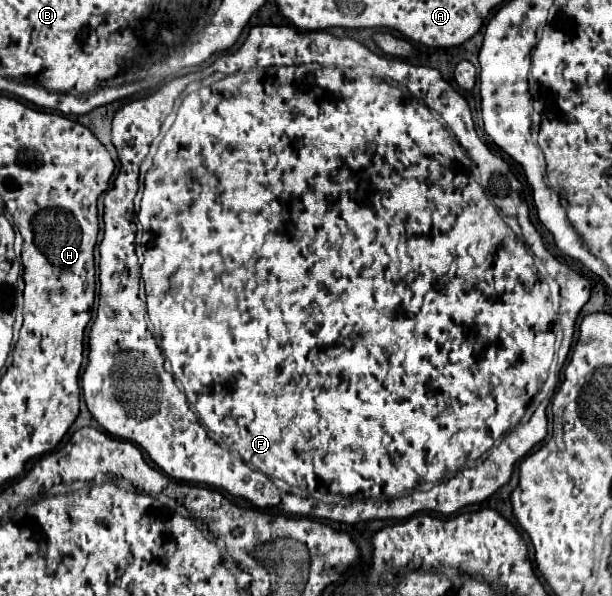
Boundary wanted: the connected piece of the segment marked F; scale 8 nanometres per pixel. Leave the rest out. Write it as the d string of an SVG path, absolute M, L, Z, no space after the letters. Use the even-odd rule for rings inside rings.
M259 25L259 27L253 27L253 29L251 29L251 31L249 31L249 35L247 35L247 41L245 41L245 43L243 43L243 47L241 47L241 49L239 49L239 51L237 51L237 53L235 53L235 55L221 55L221 57L219 57L219 59L216 59L216 60L215 60L215 63L213 63L213 65L211 65L211 66L208 66L208 67L206 67L206 68L204 68L204 69L202 69L202 70L199 70L199 71L195 71L195 72L192 72L192 73L189 73L189 74L187 74L187 75L185 75L185 76L182 76L182 77L177 77L177 78L173 78L173 79L171 79L171 80L169 80L169 81L167 81L167 82L166 82L166 83L165 83L165 85L163 85L163 87L161 87L161 89L157 89L157 91L153 91L153 93L151 93L151 95L149 95L149 97L143 97L143 99L135 99L135 101L131 101L131 103L127 103L127 105L123 105L123 107L121 107L121 109L119 109L119 111L117 111L117 113L115 113L115 117L113 117L113 145L115 145L115 149L117 149L117 155L119 155L119 163L121 163L121 167L119 167L119 173L117 173L117 177L115 177L115 181L113 181L113 187L111 187L111 189L109 189L109 191L107 191L107 193L105 193L105 199L103 199L103 205L105 205L105 211L103 211L103 227L105 227L105 229L103 229L103 241L101 241L101 245L99 245L99 253L101 253L101 259L99 259L99 283L101 283L101 291L99 291L99 307L97 307L97 316L96 316L96 319L95 319L95 321L93 321L93 327L91 327L91 331L89 331L89 361L87 361L87 367L85 367L85 373L83 373L83 377L81 377L81 385L83 385L83 393L85 393L85 403L87 403L87 407L89 407L89 411L91 411L91 415L93 415L93 417L95 417L95 419L97 419L97 421L99 421L99 425L101 425L101 427L105 427L105 429L107 429L107 431L109 431L109 433L111 433L111 435L115 435L115 437L121 437L121 439L127 439L127 441L133 441L133 443L137 443L137 445L139 445L139 447L143 447L143 449L145 449L145 451L147 451L147 453L149 453L149 457L151 457L151 459L153 459L153 463L155 463L155 465L157 465L157 467L159 467L159 469L161 469L161 471L165 471L165 473L167 473L167 475L169 475L169 477L173 477L173 479L179 479L179 481L189 481L189 483L205 483L205 485L213 485L213 487L219 487L219 489L225 489L225 491L227 491L227 493L229 493L229 495L233 495L233 497L237 497L237 499L245 499L245 501L249 501L249 503L251 503L251 505L253 505L253 507L255 507L255 509L275 509L275 507L277 507L277 505L281 505L281 509L285 509L285 513L287 513L287 515L299 515L299 517L313 517L313 519L331 519L331 521L339 521L339 523L351 523L351 525L353 525L353 523L359 523L359 521L369 521L369 519L409 519L409 517L413 517L413 515L417 515L417 513L441 513L441 515L445 515L445 517L449 517L449 515L453 515L453 513L455 513L455 511L459 511L459 509L461 509L461 507L465 507L465 505L473 505L473 503L481 503L481 501L485 501L485 499L487 499L487 497L491 497L491 495L493 495L493 493L495 493L495 491L497 491L497 489L499 489L499 487L503 487L503 485L507 485L507 483L509 483L509 479L511 479L511 475L513 475L513 467L515 467L515 463L517 463L517 461L519 461L519 459L523 459L523 457L525 457L525 455L527 455L527 453L529 453L529 451L531 451L531 447L533 447L533 445L537 445L537 443L540 443L540 442L541 442L541 441L542 441L542 440L543 440L543 439L545 439L545 437L546 437L546 436L547 436L547 415L545 415L545 407L547 407L547 405L545 405L545 403L541 403L541 405L539 405L539 407L537 407L537 409L535 409L535 411L533 411L533 415L531 415L531 421L527 421L527 423L529 423L529 425L527 425L527 423L525 423L525 425L517 425L517 423L519 423L519 421L521 421L521 417L523 417L523 415L525 415L525 411L527 411L527 407L529 407L529 403L531 403L531 399L533 399L533 397L535 397L535 395L537 395L537 391L539 391L539 389L541 389L541 385L543 385L543 383L545 383L545 379L547 379L547 371L549 371L549 368L550 368L550 365L551 365L551 363L552 363L552 361L553 361L553 357L554 357L554 354L555 354L555 351L556 351L556 346L555 346L555 345L556 345L556 343L558 343L558 337L563 337L563 341L561 341L561 347L559 347L559 359L565 359L565 357L567 357L567 353L569 353L569 347L571 347L571 341L573 341L573 333L575 333L575 321L577 321L577 315L579 315L579 311L581 311L581 309L583 309L583 305L585 305L585 303L587 303L587 301L589 301L589 297L591 297L591 285L589 285L589 281L587 281L587 279L585 279L585 277L581 277L581 275L579 275L579 273L575 273L575 271L573 271L573 269L569 269L569 267L567 267L567 265L565 265L565 263L559 263L559 261L557 261L557 258L556 258L556 257L555 257L555 256L553 256L553 255L551 255L551 253L549 253L549 251L547 251L547 249L545 249L545 246L544 246L544 243L543 243L543 241L542 241L542 237L539 237L539 233L537 233L537 231L535 231L535 227L533 227L533 225L531 225L531 221L529 221L529 209L527 209L527 203L525 203L525 199L523 199L523 187L521 187L521 183L519 183L519 181L517 181L517 177L515 177L515 175L513 175L513 173L511 173L511 171L509 171L509 165L507 165L507 163L505 163L505 161L503 161L503 159L501 159L501 157L497 157L497 155L493 155L493 153L491 153L491 151L489 151L489 149L487 149L487 145L485 145L485 143L481 143L481 139L479 139L479 137L477 137L477 133L475 133L475 127L473 127L473 119L471 119L471 109L469 109L469 103L467 103L467 99L465 99L465 97L463 97L463 95L461 95L461 93L459 93L459 91L457 91L457 89L453 89L453 87L451 87L451 85L449 85L449 83L447 83L447 81L445 81L445 79L443 79L443 77L441 77L441 73L439 73L439 71L437 71L437 69L431 69L431 67L417 67L417 65L411 65L411 63L409 63L409 62L408 62L408 61L405 61L405 60L403 60L403 59L398 59L398 58L392 58L392 59L389 59L389 58L387 58L387 57L386 57L386 56L384 56L384 55L383 55L383 56L382 56L382 57L380 57L380 56L379 56L379 55L378 55L378 54L377 54L377 53L375 53L375 52L372 52L372 51L371 51L371 50L370 50L370 49L369 49L369 48L368 48L368 47L366 47L366 46L365 46L365 45L363 45L363 44L362 44L362 43L360 43L360 42L358 42L358 41L356 41L356 40L355 40L355 39L352 39L352 38L351 38L351 37L337 37L337 36L335 36L335 35L331 35L331 33L327 33L327 31L309 31L309 33L299 33L299 31L297 31L297 29L295 29L295 27L289 27L289 25ZM471 163L475 163L475 165L477 165L477 167L479 167L479 171L481 171L481 185L479 185L479 183L477 183L477 179L475 179L475 169L473 169L473 165L471 165ZM140 243L142 243L142 244L143 244L143 245L141 245L141 247L143 247L143 251L136 251L136 248L137 248L137 247L138 247L138 245L139 245L139 244L140 244ZM499 437L503 437L503 438L502 438L502 440L501 440L501 442L500 442L500 444L499 444L499 445L498 445L498 446L494 446L494 447L493 447L493 443L495 443L495 441L497 441L497 439L499 439Z

